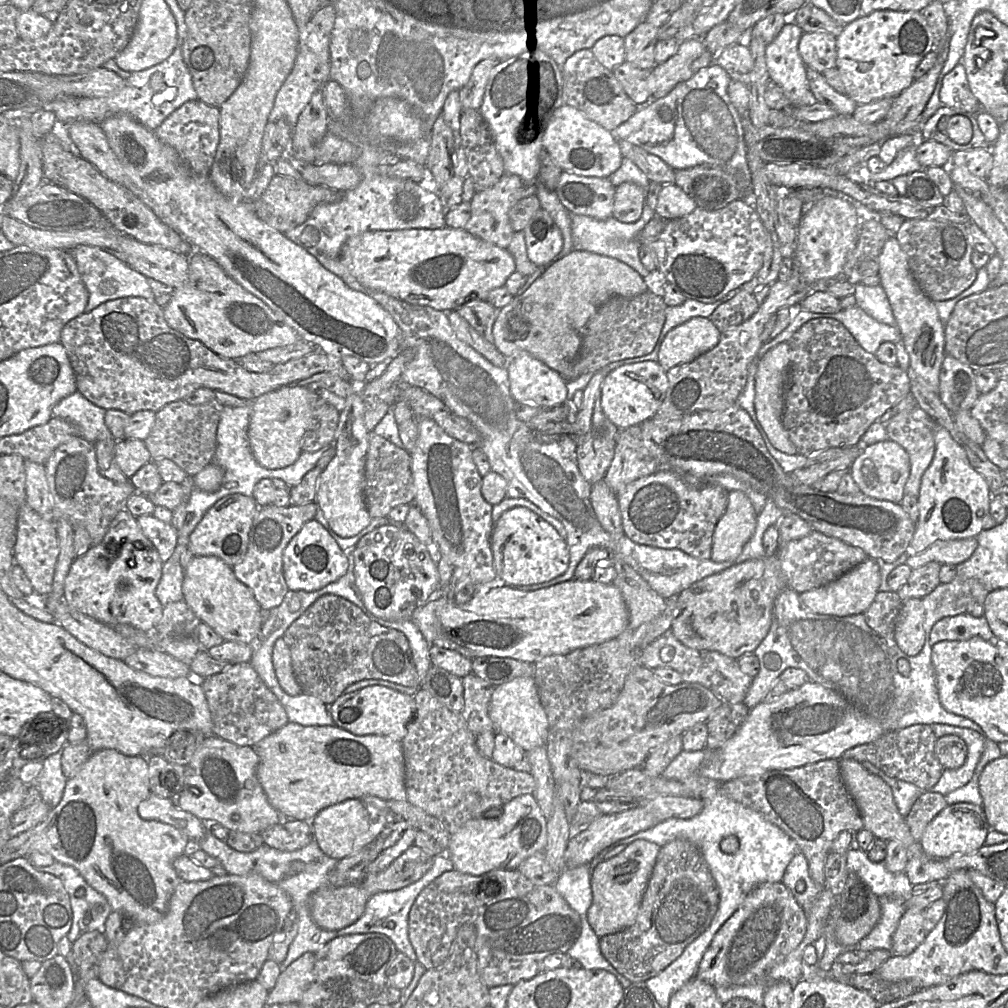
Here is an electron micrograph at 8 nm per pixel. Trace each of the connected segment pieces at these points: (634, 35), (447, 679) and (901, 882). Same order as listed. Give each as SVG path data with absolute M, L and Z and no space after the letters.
M642 21L624 37L625 61L634 66L652 70L656 64L654 54L659 27Z
M433 664L418 689L428 691L452 712L461 713L464 707L464 688L461 678Z
M849 849L846 854L848 872L856 874L876 897L906 901L913 895L913 885L904 872L889 872L883 863L871 862L863 850Z

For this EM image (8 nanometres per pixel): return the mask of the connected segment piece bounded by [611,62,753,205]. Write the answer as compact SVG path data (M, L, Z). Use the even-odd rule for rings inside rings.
M715 62L701 68L691 78L678 83L666 96L653 100L647 106L636 109L635 113L615 130L615 138L626 140L661 158L674 170L687 169L701 164L721 167L734 174L744 195L741 199L753 205L751 173L747 164L747 146L744 141L744 128L741 117L728 95L731 81L724 68Z

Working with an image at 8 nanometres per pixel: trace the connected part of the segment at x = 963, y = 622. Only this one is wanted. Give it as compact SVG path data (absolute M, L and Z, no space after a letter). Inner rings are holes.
M963 613L938 620L930 631L929 640L934 645L940 641L963 641L975 636L985 641L996 640L984 615L975 617Z

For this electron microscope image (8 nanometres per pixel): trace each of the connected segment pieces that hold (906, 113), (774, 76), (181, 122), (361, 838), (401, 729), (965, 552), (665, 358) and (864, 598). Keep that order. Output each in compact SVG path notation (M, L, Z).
M947 36L941 38L941 48L936 53L937 59L933 67L927 72L925 76L914 82L898 96L894 98L890 110L883 119L889 124L889 136L894 137L897 135L911 134L914 131L920 131L923 124L921 124L921 114L923 113L928 100L934 92L938 76L945 64L949 51L949 39Z
M796 23L785 24L777 37L766 45L770 80L784 91L792 106L808 106L817 102L810 90L806 65L799 53L803 33Z
M196 99L176 109L154 132L160 141L172 147L186 161L194 173L209 178L220 140L219 120L218 107L207 105Z
M350 799L321 810L312 820L314 839L327 856L342 860L370 845L389 822L389 813L363 800Z
M373 685L352 693L343 693L331 706L334 724L355 735L387 736L402 741L410 722L416 714L414 696L403 694L394 689Z
M975 538L936 541L922 553L910 555L905 564L912 569L936 561L942 565L957 566L968 560L978 546Z
M694 317L676 326L665 336L658 354L658 363L664 371L692 362L714 348L720 331L707 317Z
M867 557L859 565L837 580L822 587L799 594L801 602L813 613L828 616L850 616L864 613L873 602L881 583L880 567L876 559Z

